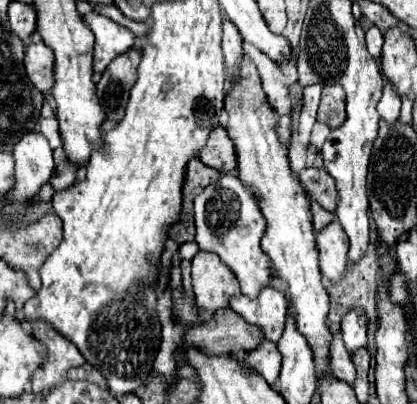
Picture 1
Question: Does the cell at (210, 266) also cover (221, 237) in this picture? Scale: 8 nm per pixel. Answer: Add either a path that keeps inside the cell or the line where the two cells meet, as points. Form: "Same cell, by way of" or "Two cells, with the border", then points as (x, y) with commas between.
Two cells, with the border (200, 251), (216, 254), (217, 258), (220, 258), (220, 261), (225, 266), (228, 266), (228, 269), (232, 271), (240, 284), (241, 294)

